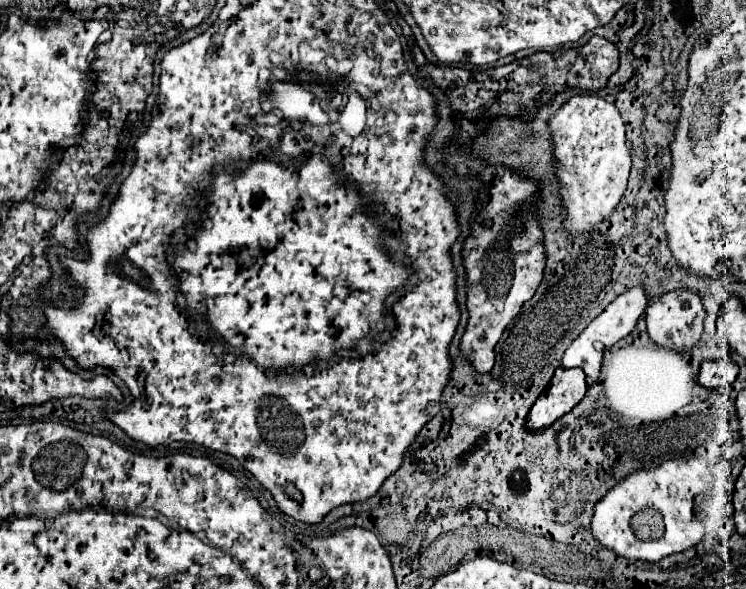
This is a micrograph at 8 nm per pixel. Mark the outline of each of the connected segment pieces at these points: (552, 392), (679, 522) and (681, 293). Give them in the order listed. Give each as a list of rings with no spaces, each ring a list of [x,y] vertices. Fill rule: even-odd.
[[[559,367],[549,383],[549,387],[541,393],[541,397],[531,407],[525,429],[539,433],[551,427],[557,419],[567,415],[585,395],[587,383],[581,369],[563,369]]]
[[[677,459],[661,463],[661,467],[649,469],[649,471],[635,471],[627,475],[627,479],[619,481],[597,505],[595,515],[591,519],[591,533],[593,537],[605,547],[615,551],[615,555],[633,559],[633,561],[659,561],[667,555],[681,553],[693,545],[697,545],[703,537],[703,523],[699,523],[693,517],[693,499],[695,495],[703,493],[711,485],[713,477],[701,459]],[[657,515],[663,515],[665,533],[661,539],[655,539],[655,535],[643,535],[643,527],[639,525],[641,519],[657,519]],[[639,525],[639,541],[635,537],[635,527]]]
[[[677,289],[677,291],[669,291],[661,295],[645,311],[647,333],[651,341],[659,347],[665,347],[677,353],[689,353],[701,341],[703,319],[705,319],[705,309],[701,305],[701,299],[697,297],[697,293],[687,291],[687,289]]]

